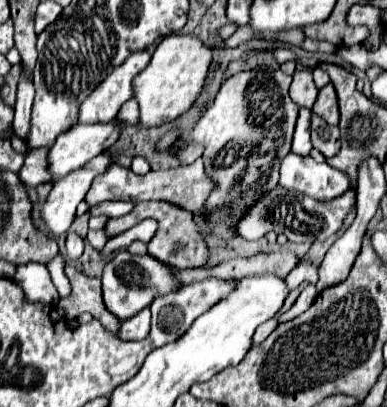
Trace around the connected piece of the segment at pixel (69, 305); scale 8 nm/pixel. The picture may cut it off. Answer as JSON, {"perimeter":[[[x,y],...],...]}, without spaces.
{"perimeter":[[[66,265],[66,277],[72,283],[72,295],[58,303],[58,311],[62,313],[62,317],[64,319],[74,319],[76,315],[88,311],[106,329],[110,329],[110,333],[118,335],[118,329],[120,329],[122,321],[118,321],[118,317],[114,317],[106,309],[106,305],[102,301],[100,279],[86,277],[80,271],[76,271],[72,265]]]}

